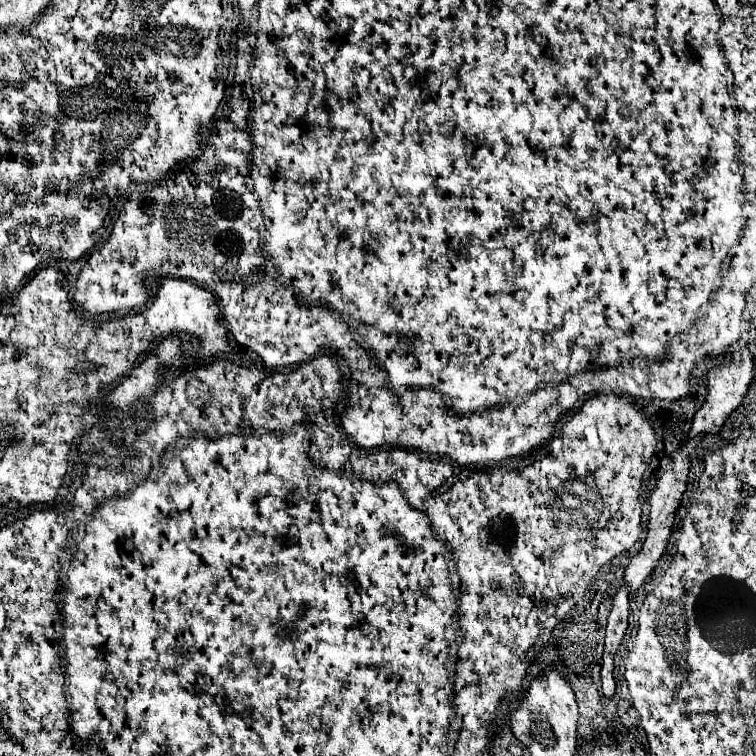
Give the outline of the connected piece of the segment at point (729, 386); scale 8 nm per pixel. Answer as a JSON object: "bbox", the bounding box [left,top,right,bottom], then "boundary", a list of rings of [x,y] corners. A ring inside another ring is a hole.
{"bbox":[685,351,753,439],"boundary":[[[739,351],[739,353],[733,353],[721,367],[713,369],[707,377],[707,389],[709,389],[709,395],[703,403],[703,407],[695,413],[693,417],[693,423],[691,423],[691,429],[689,429],[689,435],[685,439],[691,439],[695,435],[701,435],[701,433],[711,433],[711,435],[717,435],[723,427],[723,423],[727,421],[727,417],[731,415],[733,409],[737,409],[749,389],[749,383],[751,383],[751,377],[753,377],[753,361],[751,361],[751,353],[749,351]]]}

